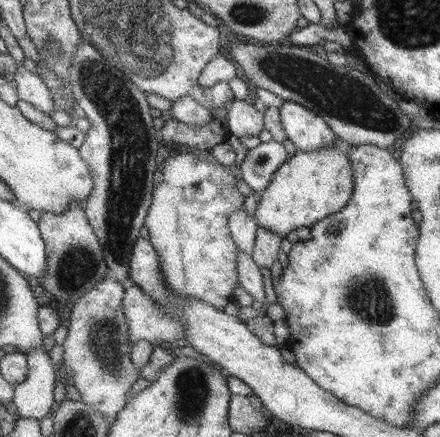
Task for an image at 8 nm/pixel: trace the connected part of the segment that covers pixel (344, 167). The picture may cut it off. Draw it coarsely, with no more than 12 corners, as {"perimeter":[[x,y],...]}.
{"perimeter":[[348,149],[297,151],[254,217],[283,238],[347,208]]}

